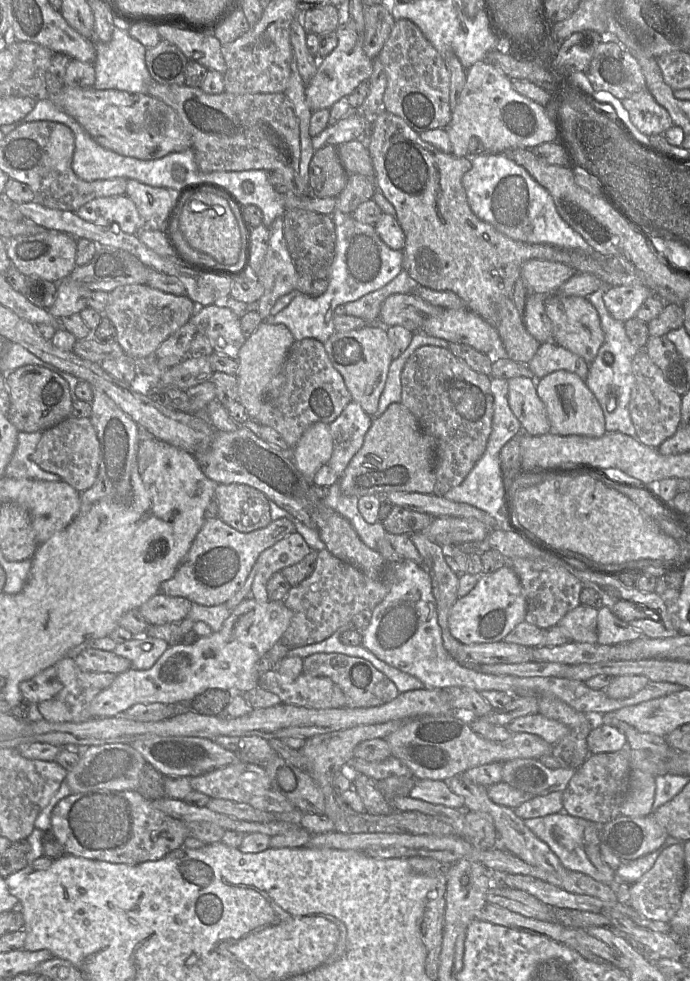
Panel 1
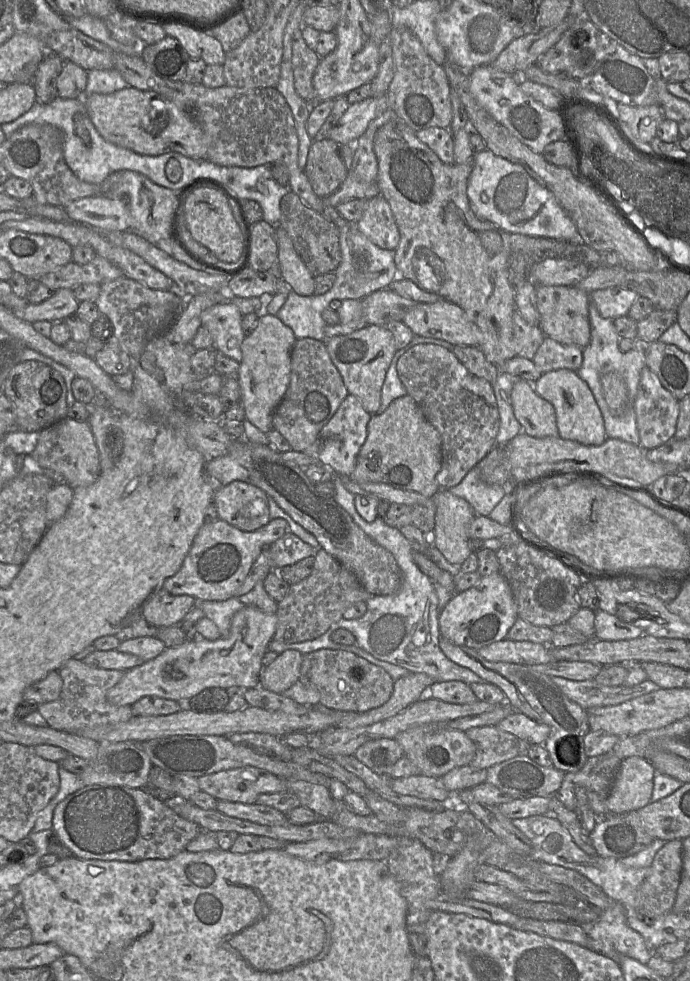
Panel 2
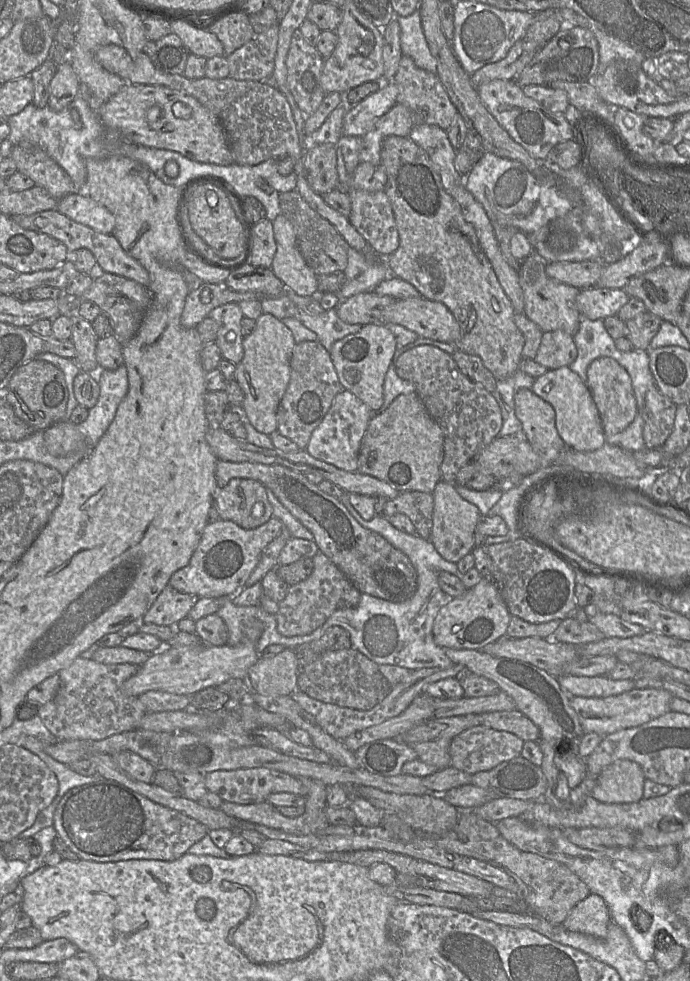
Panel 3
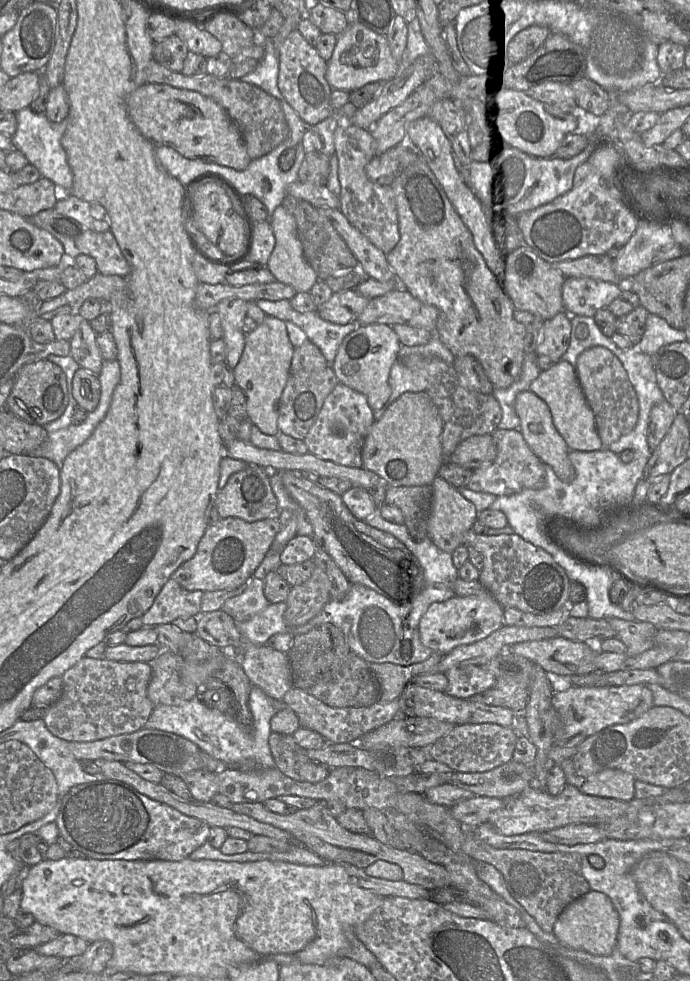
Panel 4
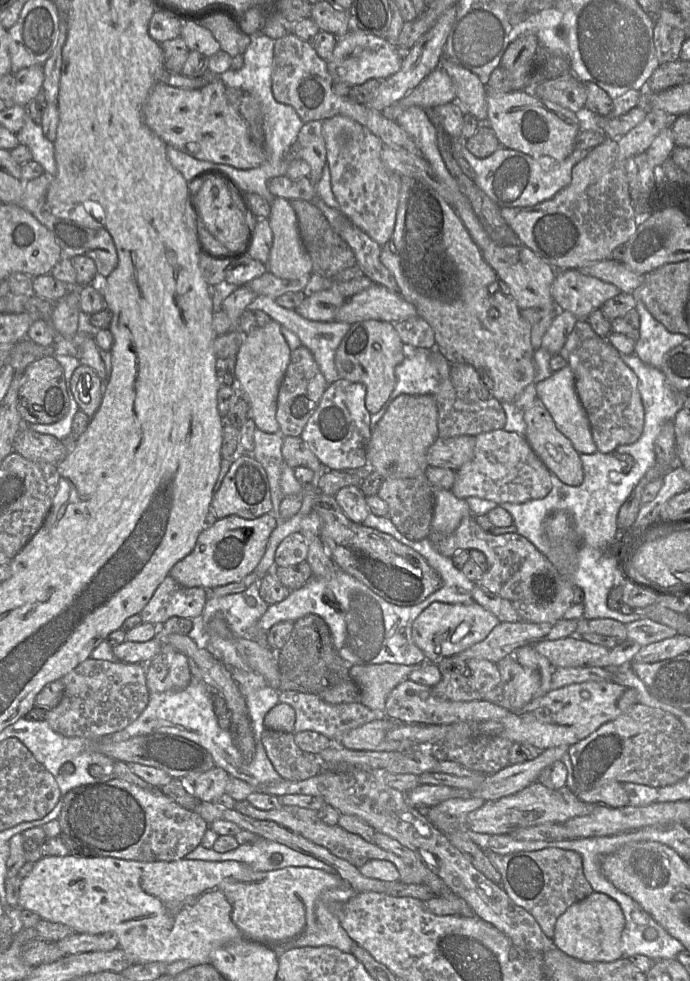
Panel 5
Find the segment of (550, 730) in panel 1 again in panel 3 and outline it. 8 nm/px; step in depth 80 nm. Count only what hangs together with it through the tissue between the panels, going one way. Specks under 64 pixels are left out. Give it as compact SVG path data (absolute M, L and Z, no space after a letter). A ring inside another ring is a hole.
M517 709L480 714L479 724L512 733L523 742L537 742L540 739L539 727Z

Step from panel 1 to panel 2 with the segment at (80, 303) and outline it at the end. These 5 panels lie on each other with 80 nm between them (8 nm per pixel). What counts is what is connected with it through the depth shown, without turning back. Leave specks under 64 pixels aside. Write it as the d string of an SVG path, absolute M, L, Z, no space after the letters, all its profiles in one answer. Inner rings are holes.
M61 288L56 290L52 297L39 304L28 303L23 309L11 311L16 317L29 323L37 321L50 321L55 323L74 315L79 303L71 289Z

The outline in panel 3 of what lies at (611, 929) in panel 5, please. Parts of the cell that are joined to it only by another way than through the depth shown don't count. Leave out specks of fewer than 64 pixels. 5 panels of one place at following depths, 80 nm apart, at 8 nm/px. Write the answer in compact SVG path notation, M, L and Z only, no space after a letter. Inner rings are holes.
M591 892L571 909L562 925L572 932L602 938L606 936L611 921L605 900Z

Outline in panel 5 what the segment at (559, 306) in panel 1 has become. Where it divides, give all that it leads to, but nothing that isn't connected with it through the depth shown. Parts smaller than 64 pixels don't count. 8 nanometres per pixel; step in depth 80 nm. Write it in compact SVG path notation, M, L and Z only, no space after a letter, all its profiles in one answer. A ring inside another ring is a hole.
M492 243L482 250L484 260L494 269L520 309L552 308L555 306L551 286L556 270L524 245Z

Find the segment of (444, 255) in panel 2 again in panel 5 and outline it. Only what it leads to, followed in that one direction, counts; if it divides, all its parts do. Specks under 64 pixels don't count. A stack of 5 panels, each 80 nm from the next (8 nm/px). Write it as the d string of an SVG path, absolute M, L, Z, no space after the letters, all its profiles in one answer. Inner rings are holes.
M402 177L394 232L391 239L381 246L380 259L393 274L400 294L415 306L418 316L431 326L435 347L451 364L474 366L481 372L491 396L499 402L515 400L532 383L535 350L531 345L529 322L520 315L516 301L482 257L482 251L474 243L453 206L429 184L413 177Z

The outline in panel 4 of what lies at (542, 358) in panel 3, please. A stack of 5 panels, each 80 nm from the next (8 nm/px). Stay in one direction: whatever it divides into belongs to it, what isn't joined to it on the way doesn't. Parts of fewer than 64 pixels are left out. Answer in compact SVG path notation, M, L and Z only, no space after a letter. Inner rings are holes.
M561 311L544 322L535 353L548 356L554 362L561 360L571 337L571 315Z

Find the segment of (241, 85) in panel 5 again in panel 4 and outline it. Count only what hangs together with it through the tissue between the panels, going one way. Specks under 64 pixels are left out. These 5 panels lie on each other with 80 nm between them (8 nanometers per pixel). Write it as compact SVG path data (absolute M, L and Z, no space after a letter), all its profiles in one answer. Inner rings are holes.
M259 37L258 42L263 42L264 44L264 57L255 70L243 76L239 80L261 88L275 97L278 101L285 100L278 87L278 51L275 49L272 39L262 40Z

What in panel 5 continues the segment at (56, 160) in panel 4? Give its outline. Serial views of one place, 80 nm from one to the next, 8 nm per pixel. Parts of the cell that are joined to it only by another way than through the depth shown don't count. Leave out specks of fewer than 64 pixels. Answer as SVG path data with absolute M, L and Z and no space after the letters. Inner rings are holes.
M26 112L23 127L16 135L19 143L30 149L32 160L43 167L44 174L54 176L57 171L54 143L44 136L41 124L35 123L28 112Z

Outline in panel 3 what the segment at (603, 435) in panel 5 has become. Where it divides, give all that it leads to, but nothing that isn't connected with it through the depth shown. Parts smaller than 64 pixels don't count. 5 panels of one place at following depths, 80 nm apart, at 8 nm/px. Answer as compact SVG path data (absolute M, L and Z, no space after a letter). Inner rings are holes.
M599 357L594 359L587 368L587 382L588 390L600 415L606 442L607 436L612 436L623 431L633 421L637 413L636 399L632 389L631 378L625 368L615 359L611 357Z

